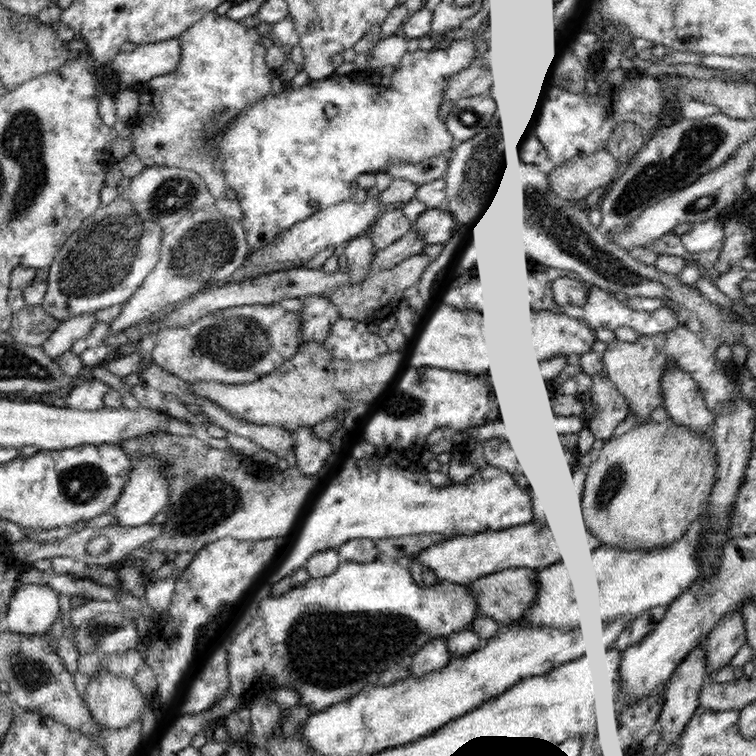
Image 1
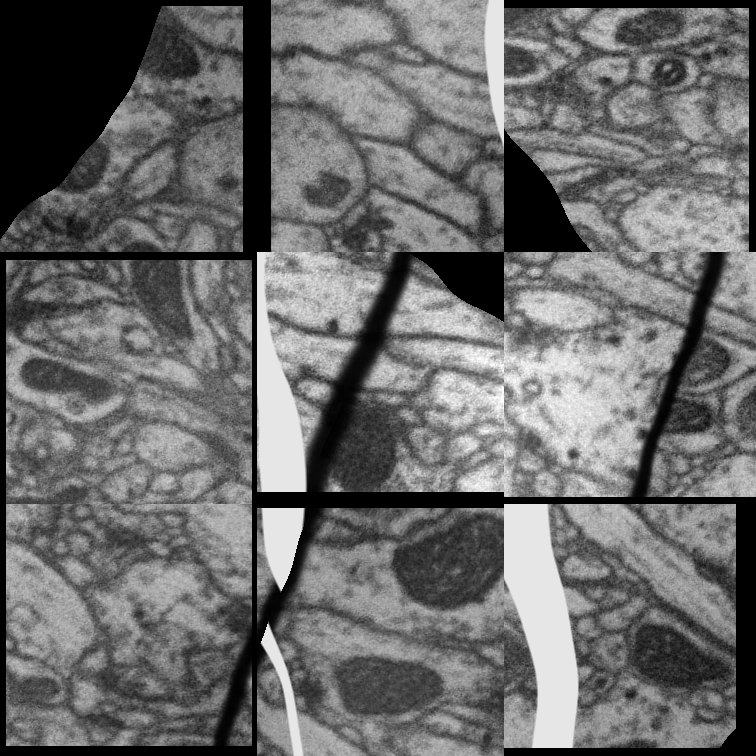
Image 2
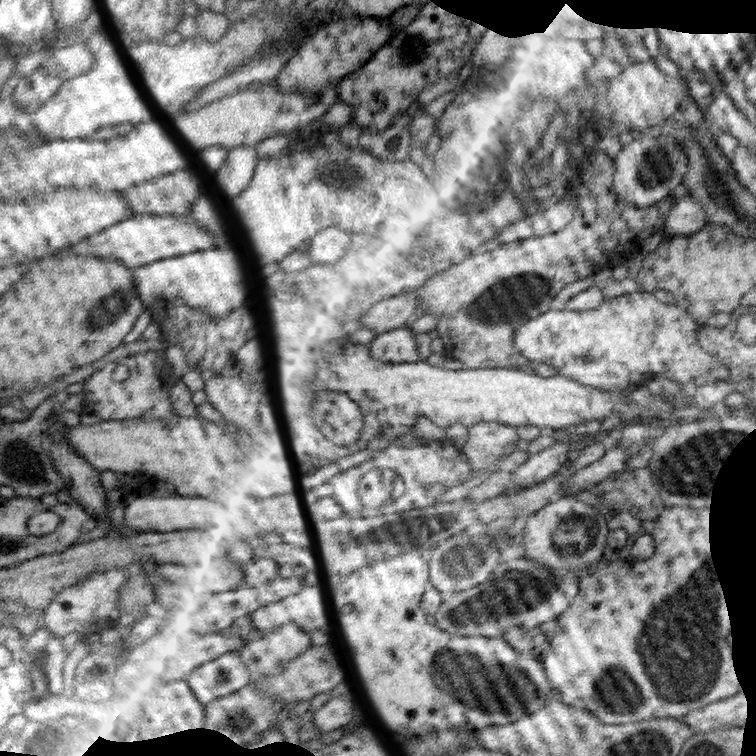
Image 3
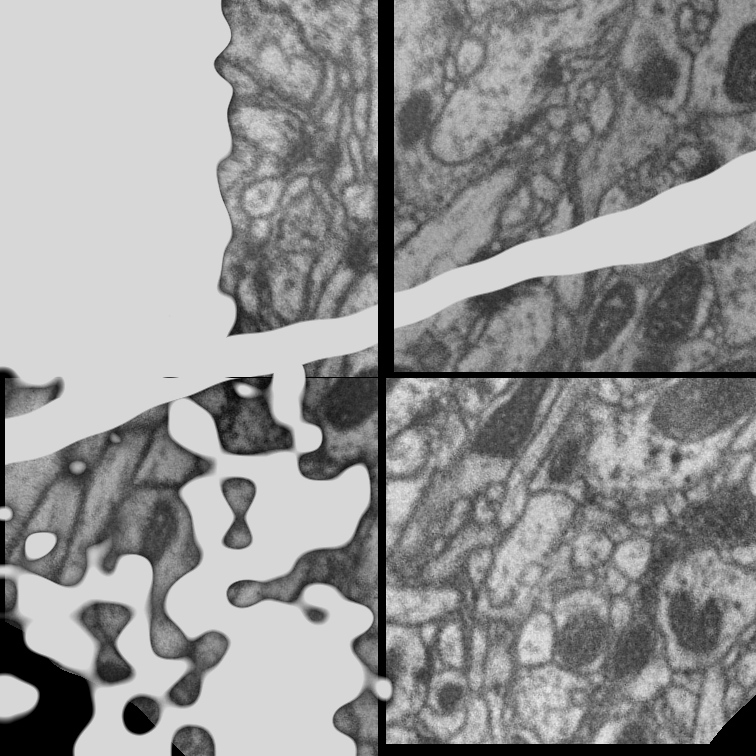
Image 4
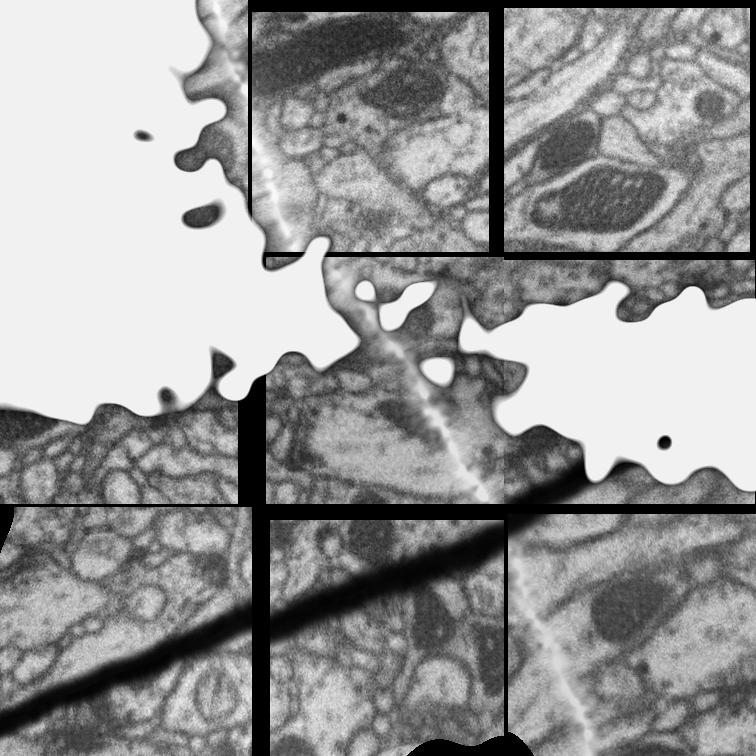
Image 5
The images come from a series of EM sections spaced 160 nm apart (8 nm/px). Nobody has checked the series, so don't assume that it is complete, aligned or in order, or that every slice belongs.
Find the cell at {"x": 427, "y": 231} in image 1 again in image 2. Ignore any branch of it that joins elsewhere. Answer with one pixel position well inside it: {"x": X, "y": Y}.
{"x": 246, "y": 503}

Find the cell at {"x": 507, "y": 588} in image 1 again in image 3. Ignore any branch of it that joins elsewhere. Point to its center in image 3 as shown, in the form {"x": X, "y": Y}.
{"x": 173, "y": 194}

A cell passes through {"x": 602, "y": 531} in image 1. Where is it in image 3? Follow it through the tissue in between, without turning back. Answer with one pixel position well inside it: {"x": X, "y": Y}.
{"x": 67, "y": 310}

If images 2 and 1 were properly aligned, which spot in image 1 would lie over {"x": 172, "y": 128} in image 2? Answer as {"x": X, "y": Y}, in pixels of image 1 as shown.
{"x": 748, "y": 445}

